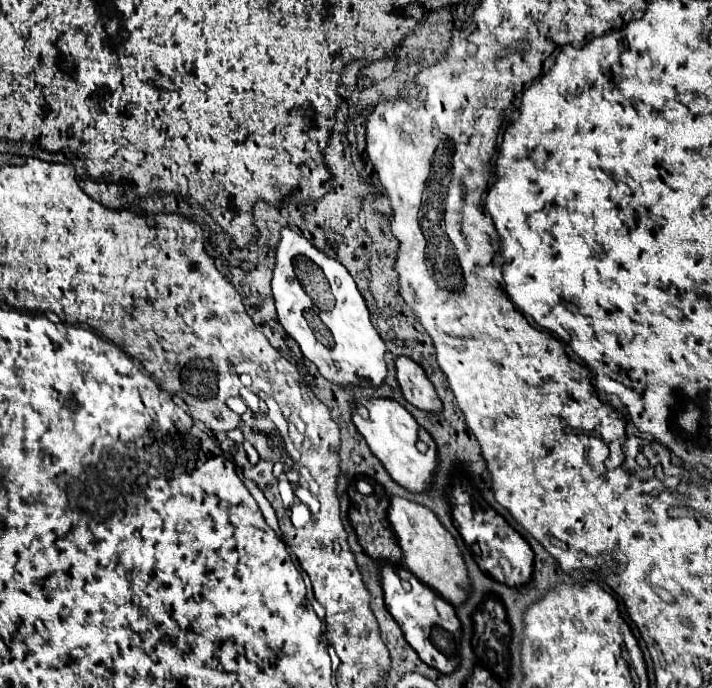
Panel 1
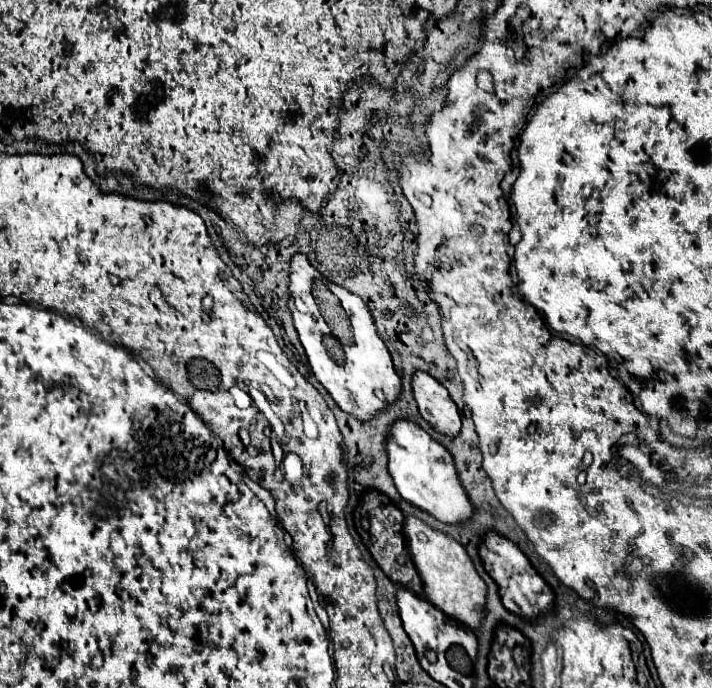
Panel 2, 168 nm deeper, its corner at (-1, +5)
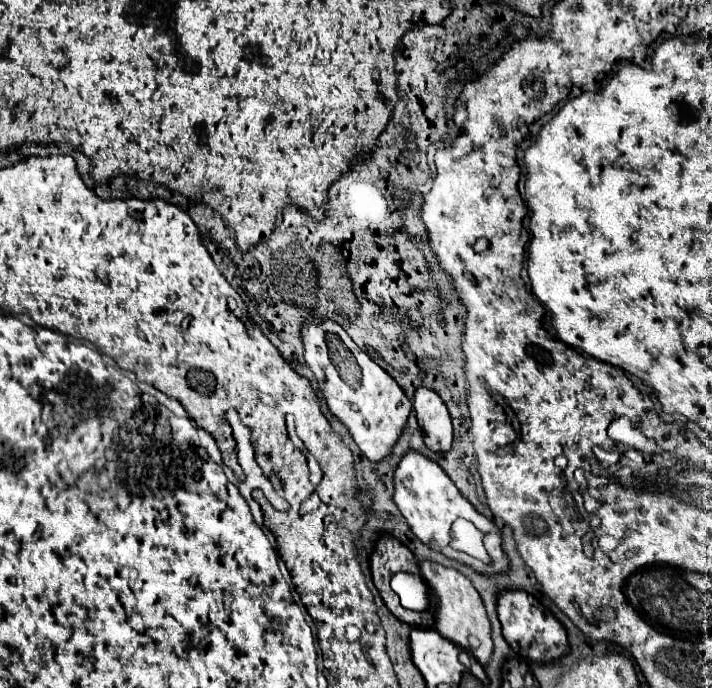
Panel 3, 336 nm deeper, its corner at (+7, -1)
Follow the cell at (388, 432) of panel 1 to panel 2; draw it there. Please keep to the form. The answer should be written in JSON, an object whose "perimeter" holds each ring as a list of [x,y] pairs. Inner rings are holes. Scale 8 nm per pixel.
{"perimeter":[[[407,418],[393,420],[389,426],[389,438],[385,440],[385,450],[389,458],[389,474],[403,500],[427,510],[441,522],[463,522],[471,518],[473,506],[459,484],[451,454],[423,428]]]}

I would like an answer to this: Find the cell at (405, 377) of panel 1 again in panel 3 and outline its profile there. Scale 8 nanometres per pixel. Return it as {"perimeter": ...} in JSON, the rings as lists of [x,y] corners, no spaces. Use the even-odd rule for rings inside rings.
{"perimeter":[[[419,388],[415,392],[413,408],[423,432],[423,442],[433,452],[449,452],[453,440],[451,416],[443,400],[429,388]]]}

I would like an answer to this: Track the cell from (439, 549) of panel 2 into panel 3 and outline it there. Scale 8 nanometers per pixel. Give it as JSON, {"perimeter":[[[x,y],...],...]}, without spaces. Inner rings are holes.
{"perimeter":[[[427,560],[419,562],[419,568],[421,568],[421,576],[425,578],[429,588],[437,596],[435,630],[441,636],[445,636],[447,640],[451,640],[455,646],[473,654],[483,666],[487,666],[491,662],[491,654],[493,654],[493,640],[491,640],[491,622],[487,618],[479,592],[473,588],[469,578],[465,578],[463,574],[459,574],[453,568],[445,568],[435,562],[427,562]]]}

